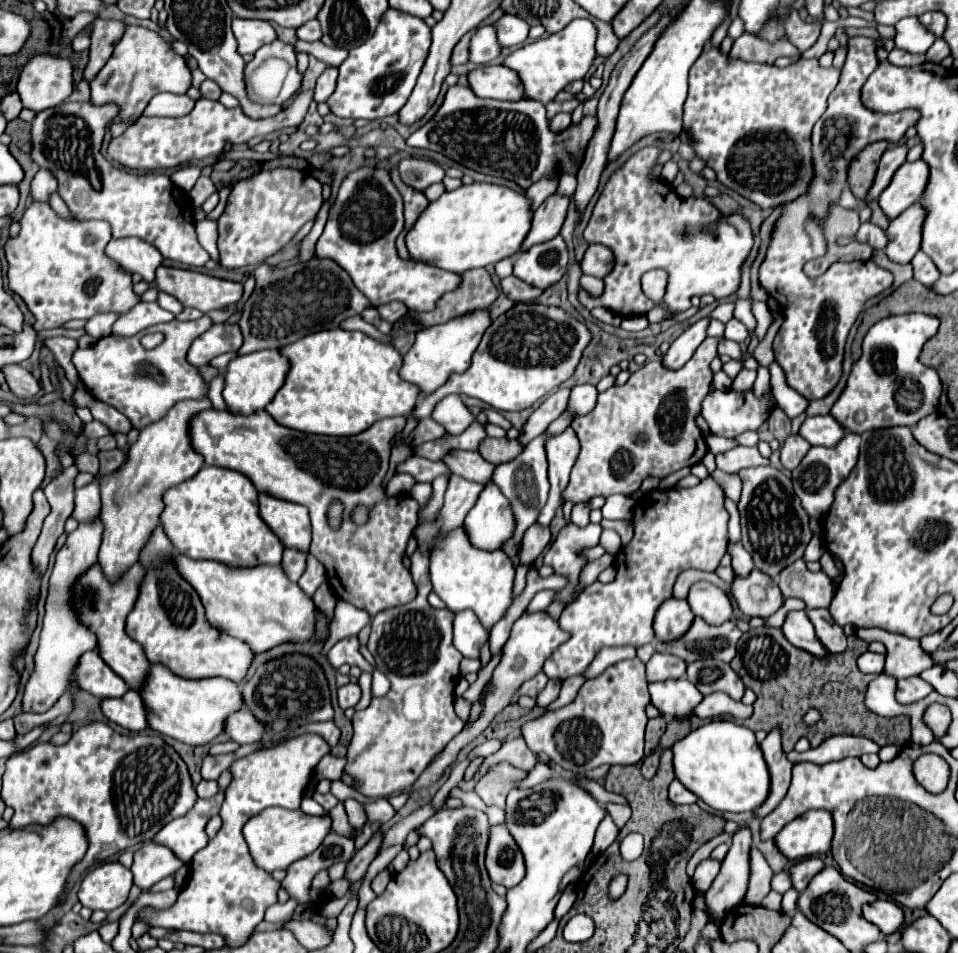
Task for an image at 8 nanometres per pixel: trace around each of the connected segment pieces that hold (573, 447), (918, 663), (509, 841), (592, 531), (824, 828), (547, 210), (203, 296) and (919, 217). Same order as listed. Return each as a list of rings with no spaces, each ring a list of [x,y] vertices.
[[[568,427],[564,433],[548,439],[546,453],[548,453],[548,479],[550,479],[550,495],[540,511],[540,517],[536,519],[540,525],[550,525],[550,521],[556,515],[556,509],[564,503],[562,491],[568,485],[570,469],[578,457],[578,437],[572,427]]]
[[[878,627],[856,629],[856,635],[868,643],[880,641],[886,647],[886,673],[894,673],[896,679],[918,675],[926,667],[932,667],[932,659],[922,651],[918,639],[910,639],[906,635],[890,633]]]
[[[496,825],[490,829],[490,843],[486,851],[486,869],[494,883],[504,885],[506,889],[518,885],[524,879],[526,865],[516,845],[514,837],[506,827]]]
[[[568,523],[560,529],[558,537],[548,545],[544,563],[554,569],[556,575],[568,577],[568,585],[556,593],[554,601],[560,601],[564,605],[572,603],[572,595],[580,589],[580,571],[588,563],[584,559],[582,551],[598,545],[602,527],[596,523],[588,523],[586,527],[576,527],[574,523]]]
[[[808,811],[788,825],[774,837],[778,851],[790,859],[804,859],[830,851],[834,833],[832,815],[828,811]]]
[[[558,195],[548,197],[548,201],[534,211],[532,229],[528,231],[528,237],[524,239],[524,245],[520,247],[520,251],[530,249],[536,243],[554,239],[562,229],[568,205],[570,205],[568,197],[558,197]]]
[[[164,267],[156,271],[156,287],[172,297],[176,297],[184,307],[200,309],[208,313],[212,309],[224,309],[242,299],[242,283],[218,279],[198,271]]]
[[[914,203],[906,211],[902,211],[896,219],[890,221],[890,227],[886,229],[888,245],[886,255],[888,259],[896,263],[910,263],[912,257],[920,249],[920,229],[924,223],[924,209]]]

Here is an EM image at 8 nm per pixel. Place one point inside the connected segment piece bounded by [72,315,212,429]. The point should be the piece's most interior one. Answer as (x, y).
(109, 368)

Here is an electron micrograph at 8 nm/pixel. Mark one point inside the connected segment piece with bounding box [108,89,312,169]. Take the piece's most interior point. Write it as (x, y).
(152, 142)

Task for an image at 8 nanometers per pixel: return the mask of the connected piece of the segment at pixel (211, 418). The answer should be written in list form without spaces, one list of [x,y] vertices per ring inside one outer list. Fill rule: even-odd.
[[[206,409],[204,413],[196,413],[196,417],[192,417],[190,441],[196,453],[204,457],[206,465],[226,467],[244,473],[260,493],[306,505],[312,519],[310,553],[326,567],[328,585],[334,589],[338,599],[344,599],[374,617],[382,609],[404,605],[416,597],[416,585],[412,581],[410,571],[402,565],[402,557],[412,529],[418,523],[418,503],[408,495],[386,497],[384,489],[380,487],[388,471],[390,439],[398,431],[402,431],[404,425],[406,417],[388,417],[384,421],[376,421],[372,429],[366,429],[356,437],[316,437],[312,433],[286,429],[284,425],[276,423],[266,411],[254,411],[252,415],[232,415],[228,411]],[[332,499],[340,499],[344,503],[344,523],[340,529],[330,529],[326,521],[326,509]],[[358,505],[370,511],[370,517],[364,525],[356,525],[352,521],[352,511]]]

